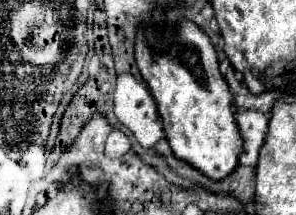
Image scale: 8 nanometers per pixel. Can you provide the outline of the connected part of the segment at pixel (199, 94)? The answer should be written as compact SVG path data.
M183 20L175 42L177 46L181 46L181 52L183 48L187 52L181 64L169 54L153 54L145 44L143 34L139 32L135 44L135 60L139 72L159 108L167 142L171 144L173 154L207 178L217 182L225 180L237 168L239 156L243 152L243 136L239 134L237 122L233 118L229 86L219 72L215 48L201 28L197 28L189 20Z

